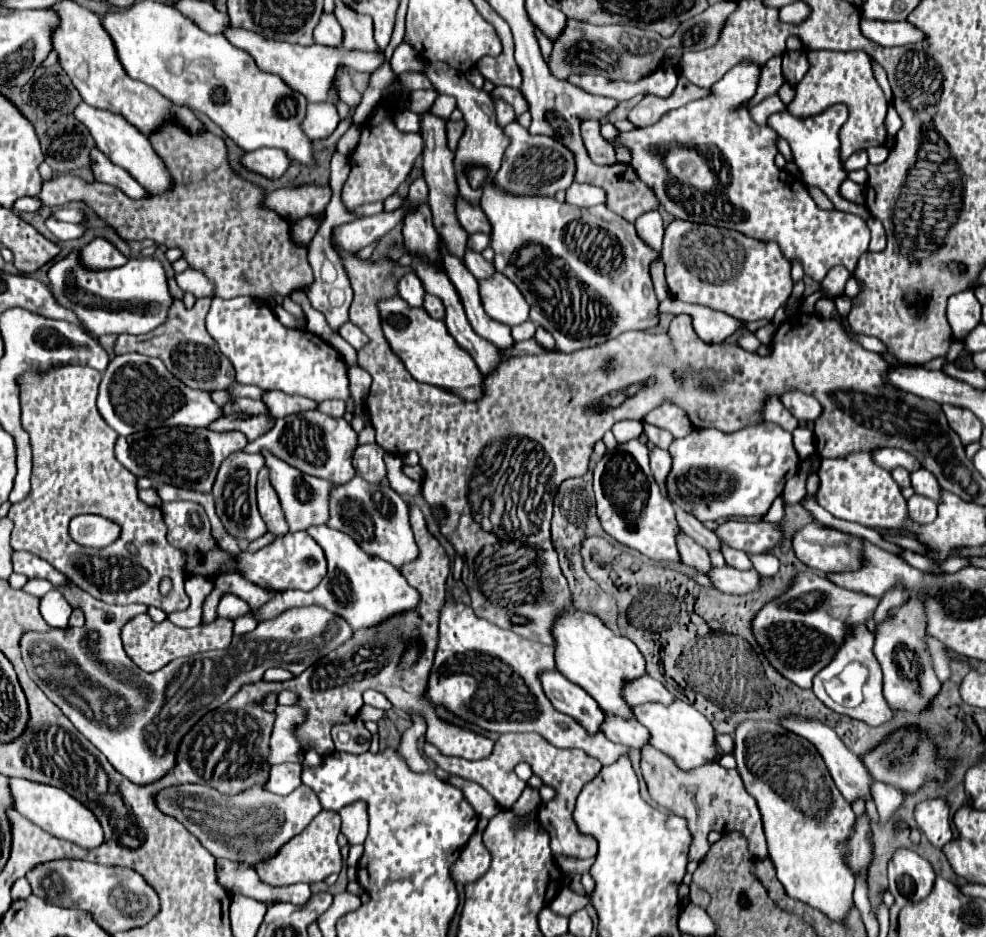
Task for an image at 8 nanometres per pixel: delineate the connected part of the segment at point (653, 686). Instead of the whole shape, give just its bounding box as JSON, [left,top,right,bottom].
[624,674,674,706]

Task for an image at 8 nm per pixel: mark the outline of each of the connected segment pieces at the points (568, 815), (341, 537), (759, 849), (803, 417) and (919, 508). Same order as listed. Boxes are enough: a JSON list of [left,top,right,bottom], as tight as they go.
[[424,732,602,858],[252,526,420,632],[642,746,766,862],[780,392,822,424],[908,494,936,526]]

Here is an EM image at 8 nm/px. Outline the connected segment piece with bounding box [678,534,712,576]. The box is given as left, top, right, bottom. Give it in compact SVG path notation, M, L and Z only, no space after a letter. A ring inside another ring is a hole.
M682 534L678 538L678 548L680 548L680 558L682 558L684 564L688 564L690 568L696 568L698 572L702 572L706 576L710 574L712 562L710 562L708 552L700 544L696 544L690 536Z

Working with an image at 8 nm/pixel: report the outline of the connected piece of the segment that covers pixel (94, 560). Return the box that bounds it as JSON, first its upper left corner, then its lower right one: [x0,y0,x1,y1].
[7,366,190,614]

